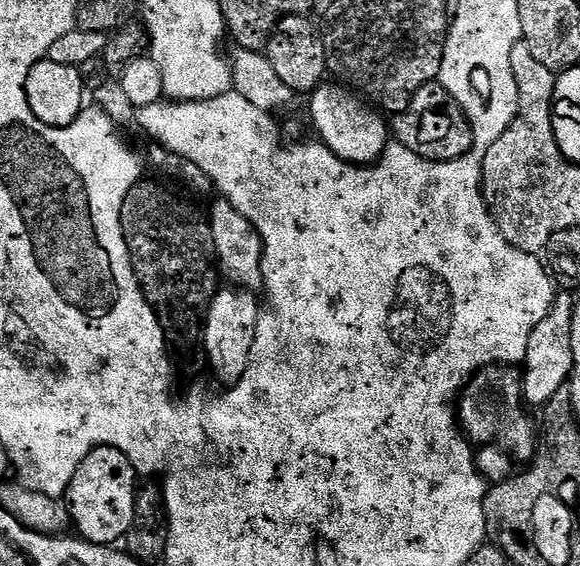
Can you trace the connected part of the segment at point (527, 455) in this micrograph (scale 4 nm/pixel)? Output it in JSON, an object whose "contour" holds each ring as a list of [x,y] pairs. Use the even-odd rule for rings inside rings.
{"contour":[[[487,365],[478,373],[473,373],[470,380],[465,384],[458,398],[458,424],[466,434],[469,441],[480,447],[499,446],[517,462],[531,462],[538,453],[538,440],[536,441],[536,429],[532,426],[530,418],[524,414],[526,402],[522,396],[522,377],[513,366],[510,365]]]}

